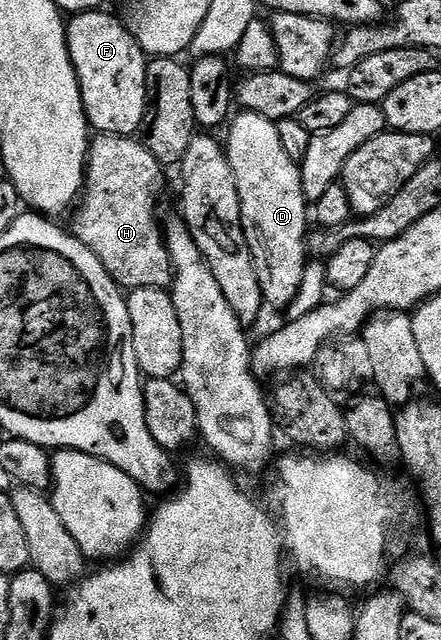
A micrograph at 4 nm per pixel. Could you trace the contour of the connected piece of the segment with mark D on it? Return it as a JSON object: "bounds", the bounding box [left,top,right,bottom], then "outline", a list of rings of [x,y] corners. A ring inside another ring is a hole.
{"bounds":[226,110,310,308],"outline":[[[249,110],[237,113],[231,119],[227,130],[226,153],[230,168],[234,172],[234,184],[238,188],[240,197],[240,215],[246,244],[250,244],[254,272],[258,272],[258,288],[262,288],[262,296],[269,307],[287,308],[302,287],[303,272],[310,261],[308,252],[310,203],[308,197],[302,192],[299,165],[294,160],[290,160],[290,155],[283,150],[276,123],[266,120],[266,116],[258,116]]]}

